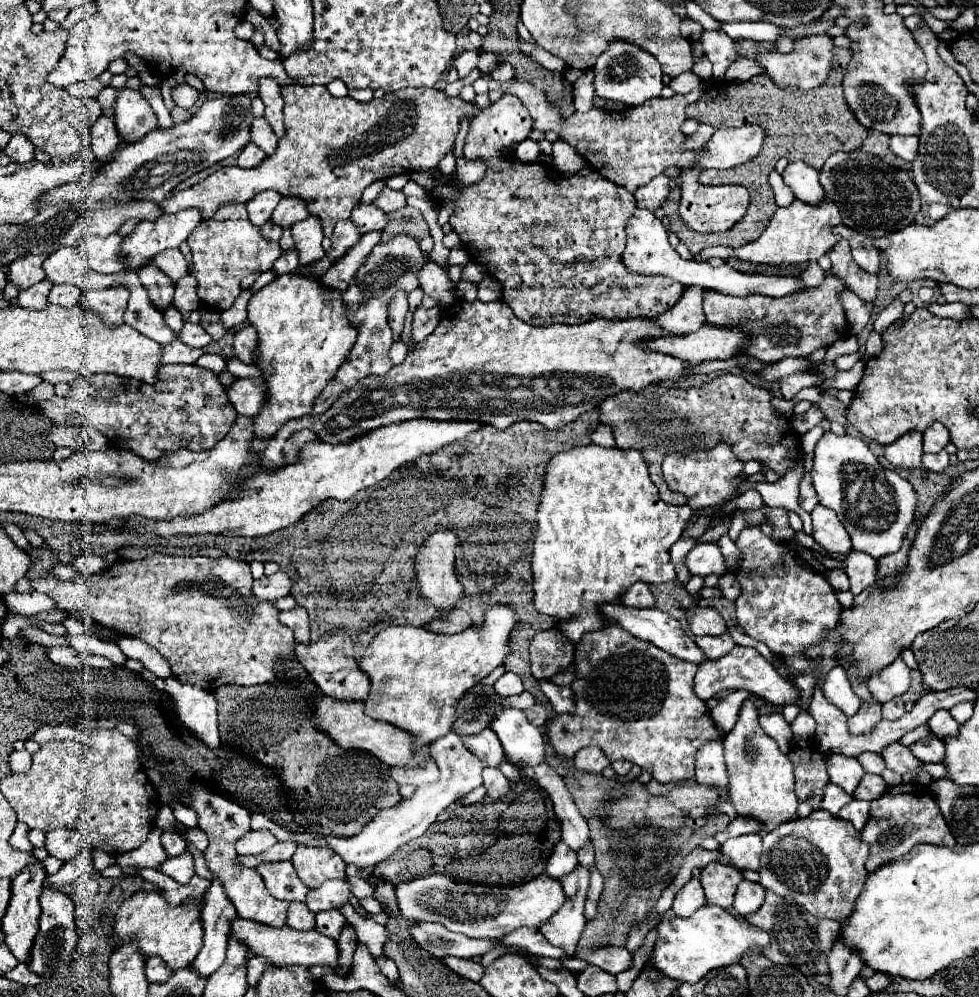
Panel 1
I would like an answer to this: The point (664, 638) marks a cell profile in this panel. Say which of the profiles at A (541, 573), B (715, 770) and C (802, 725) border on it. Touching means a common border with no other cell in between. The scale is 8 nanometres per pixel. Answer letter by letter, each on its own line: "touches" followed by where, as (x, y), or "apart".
A: touches (605, 614)
B: apart
C: apart

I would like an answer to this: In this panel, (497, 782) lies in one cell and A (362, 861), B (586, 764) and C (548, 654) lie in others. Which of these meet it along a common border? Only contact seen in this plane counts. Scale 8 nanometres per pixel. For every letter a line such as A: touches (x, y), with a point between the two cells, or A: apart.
A: touches (481, 776)
B: apart
C: apart

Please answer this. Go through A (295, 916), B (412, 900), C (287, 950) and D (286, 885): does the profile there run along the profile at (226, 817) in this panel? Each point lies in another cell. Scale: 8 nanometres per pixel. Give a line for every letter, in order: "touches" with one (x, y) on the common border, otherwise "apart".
A: touches (286, 914)
B: apart
C: touches (261, 922)
D: touches (266, 888)

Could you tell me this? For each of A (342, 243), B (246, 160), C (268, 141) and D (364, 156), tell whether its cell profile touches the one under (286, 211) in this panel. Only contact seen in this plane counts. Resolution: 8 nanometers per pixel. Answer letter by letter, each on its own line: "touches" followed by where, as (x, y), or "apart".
A: apart
B: apart
C: apart
D: touches (299, 199)

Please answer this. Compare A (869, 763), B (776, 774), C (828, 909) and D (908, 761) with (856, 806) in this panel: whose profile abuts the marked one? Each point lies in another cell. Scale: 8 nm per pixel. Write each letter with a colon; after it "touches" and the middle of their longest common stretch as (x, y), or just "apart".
A: apart
B: apart
C: touches (848, 822)
D: apart

